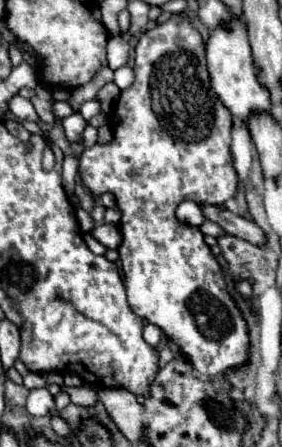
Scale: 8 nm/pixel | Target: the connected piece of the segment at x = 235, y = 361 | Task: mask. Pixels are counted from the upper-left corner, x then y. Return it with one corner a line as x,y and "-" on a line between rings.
172,16
140,36
136,44
134,74
134,84
128,90
122,90
114,104
112,142
82,152
80,176
94,196
102,196
104,192
116,196
118,210
122,212
122,244
118,252
132,312
170,336
196,370
218,378
228,368
236,368
248,360
250,342
246,322
226,294
220,266
202,240
200,230
196,226
184,226
174,212
182,200
192,200
196,204
224,204
234,198
238,174
230,160
232,116
210,88
204,42
186,16

